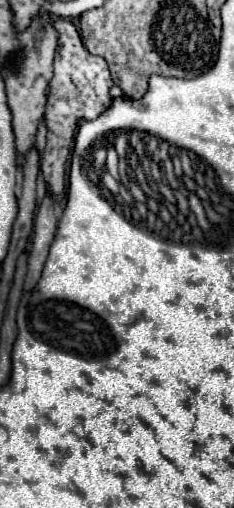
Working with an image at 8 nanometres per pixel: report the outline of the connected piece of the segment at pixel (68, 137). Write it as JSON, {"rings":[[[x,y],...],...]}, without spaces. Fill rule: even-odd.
{"rings":[[[57,18],[55,30],[59,34],[59,40],[55,50],[55,70],[49,82],[49,96],[45,108],[49,132],[47,132],[47,148],[41,160],[41,172],[47,184],[47,192],[51,192],[55,200],[61,200],[65,196],[65,168],[73,148],[75,132],[79,128],[79,120],[95,120],[99,114],[111,108],[113,98],[109,94],[109,88],[113,86],[113,80],[107,62],[101,56],[87,52],[73,20]]]}

